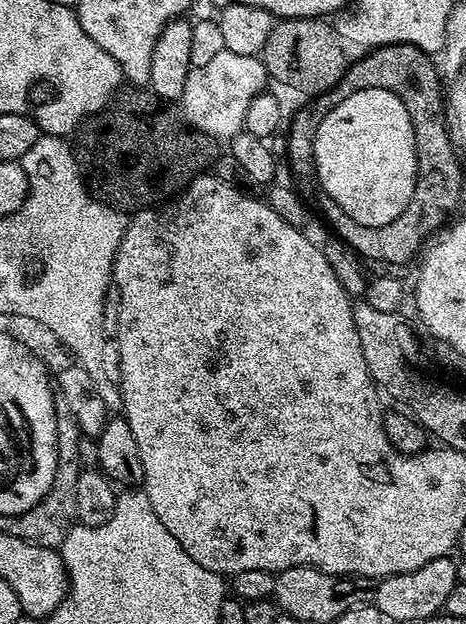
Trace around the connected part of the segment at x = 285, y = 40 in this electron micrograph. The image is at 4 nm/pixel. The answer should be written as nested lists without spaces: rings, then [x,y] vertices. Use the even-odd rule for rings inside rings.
[[[327,18],[319,19],[280,19],[273,22],[269,36],[262,50],[264,67],[267,69],[269,76],[280,83],[285,83],[288,87],[293,87],[296,91],[301,91],[304,97],[318,96],[325,91],[336,86],[340,78],[350,64],[350,56],[344,52],[346,48],[345,40],[340,38],[335,26]]]

